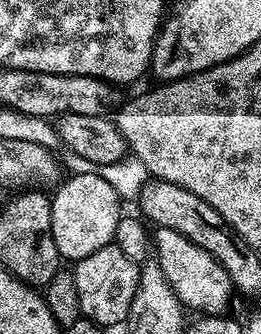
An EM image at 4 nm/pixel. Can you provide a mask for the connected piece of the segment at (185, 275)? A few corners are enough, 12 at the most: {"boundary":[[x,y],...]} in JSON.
{"boundary":[[174,229],[151,247],[182,308],[221,315],[235,296],[227,269]]}

